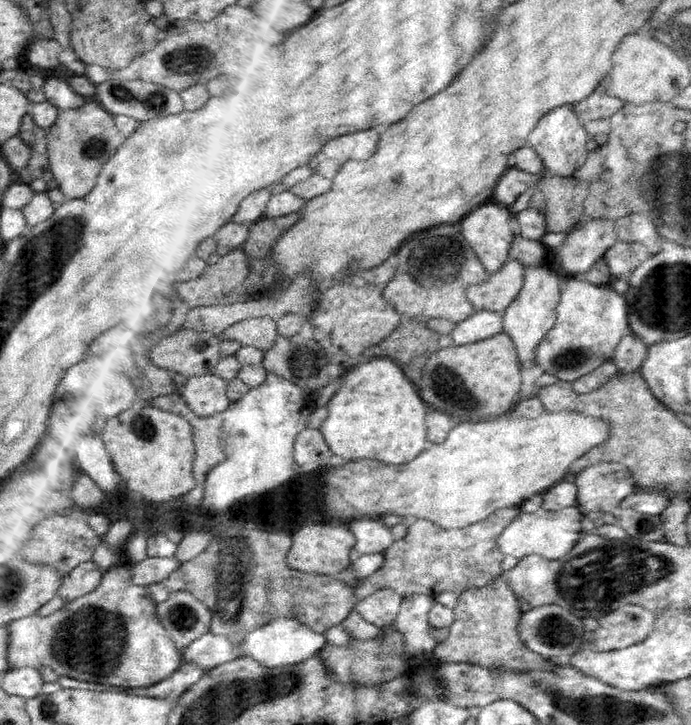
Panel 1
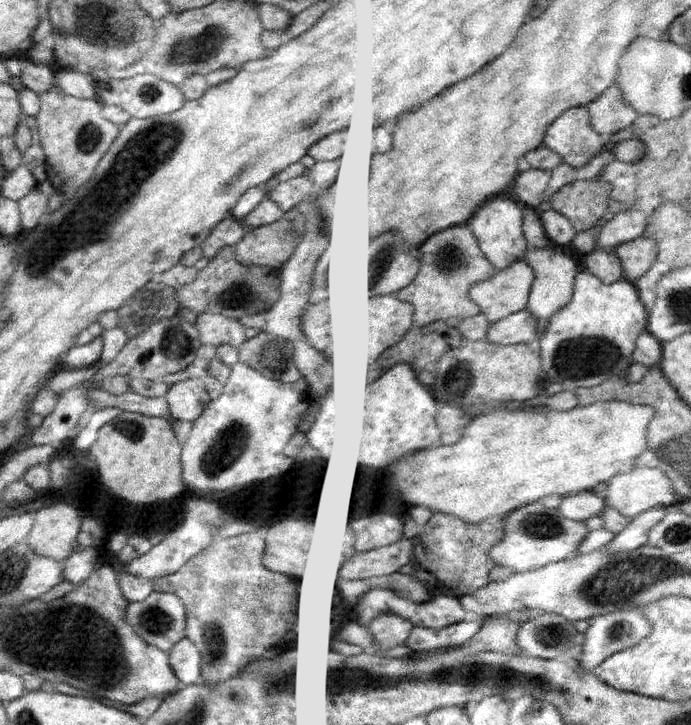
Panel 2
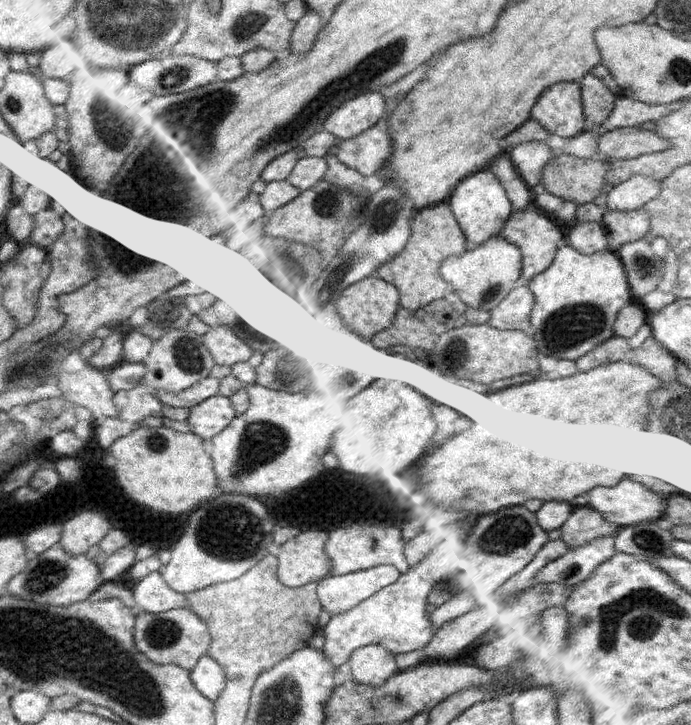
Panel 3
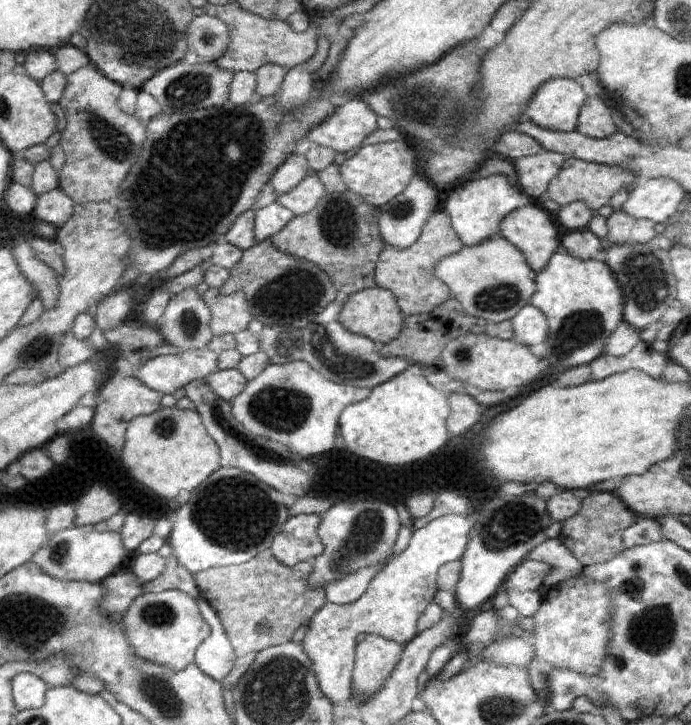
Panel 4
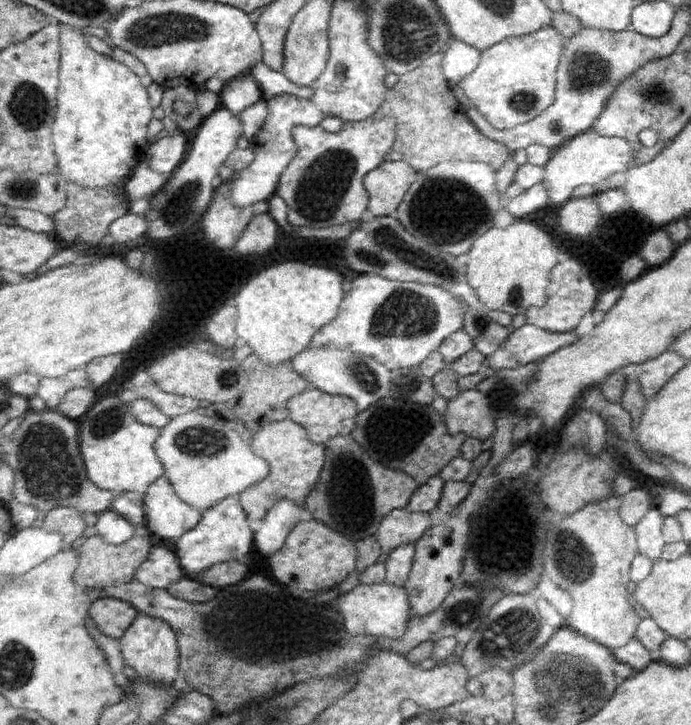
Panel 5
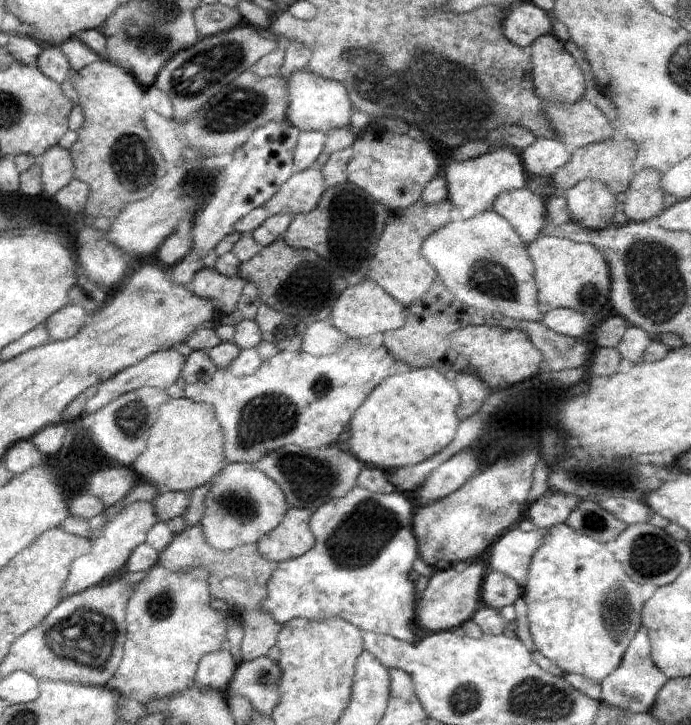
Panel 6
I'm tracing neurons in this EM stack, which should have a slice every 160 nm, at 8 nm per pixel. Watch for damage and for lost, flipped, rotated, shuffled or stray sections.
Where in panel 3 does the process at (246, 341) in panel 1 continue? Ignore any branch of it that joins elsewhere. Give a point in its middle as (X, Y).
(226, 350)

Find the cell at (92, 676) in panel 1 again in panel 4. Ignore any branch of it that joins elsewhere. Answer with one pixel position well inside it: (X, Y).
(42, 618)

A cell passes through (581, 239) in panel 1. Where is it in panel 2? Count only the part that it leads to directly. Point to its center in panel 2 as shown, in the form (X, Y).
(627, 226)

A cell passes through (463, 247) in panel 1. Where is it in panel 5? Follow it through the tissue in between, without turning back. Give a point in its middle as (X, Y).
(294, 462)

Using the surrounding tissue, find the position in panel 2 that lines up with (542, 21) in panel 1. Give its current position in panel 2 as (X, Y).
(551, 27)

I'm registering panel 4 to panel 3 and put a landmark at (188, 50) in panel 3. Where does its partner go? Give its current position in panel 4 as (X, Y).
(187, 67)

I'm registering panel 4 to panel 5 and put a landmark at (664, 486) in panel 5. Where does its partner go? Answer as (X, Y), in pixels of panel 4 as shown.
(34, 223)

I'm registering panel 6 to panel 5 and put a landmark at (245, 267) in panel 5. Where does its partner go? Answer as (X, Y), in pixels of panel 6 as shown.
(441, 463)

